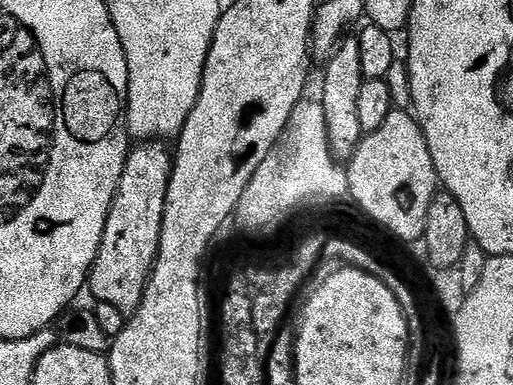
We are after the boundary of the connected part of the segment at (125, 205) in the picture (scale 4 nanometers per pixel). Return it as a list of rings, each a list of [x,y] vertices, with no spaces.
[[[144,141],[135,144],[126,156],[124,175],[120,175],[120,183],[108,211],[104,239],[100,239],[100,251],[90,268],[88,289],[94,292],[93,300],[109,303],[116,307],[116,311],[127,315],[132,315],[140,307],[158,258],[168,183],[174,166],[171,146],[166,145],[169,144],[162,141]]]

